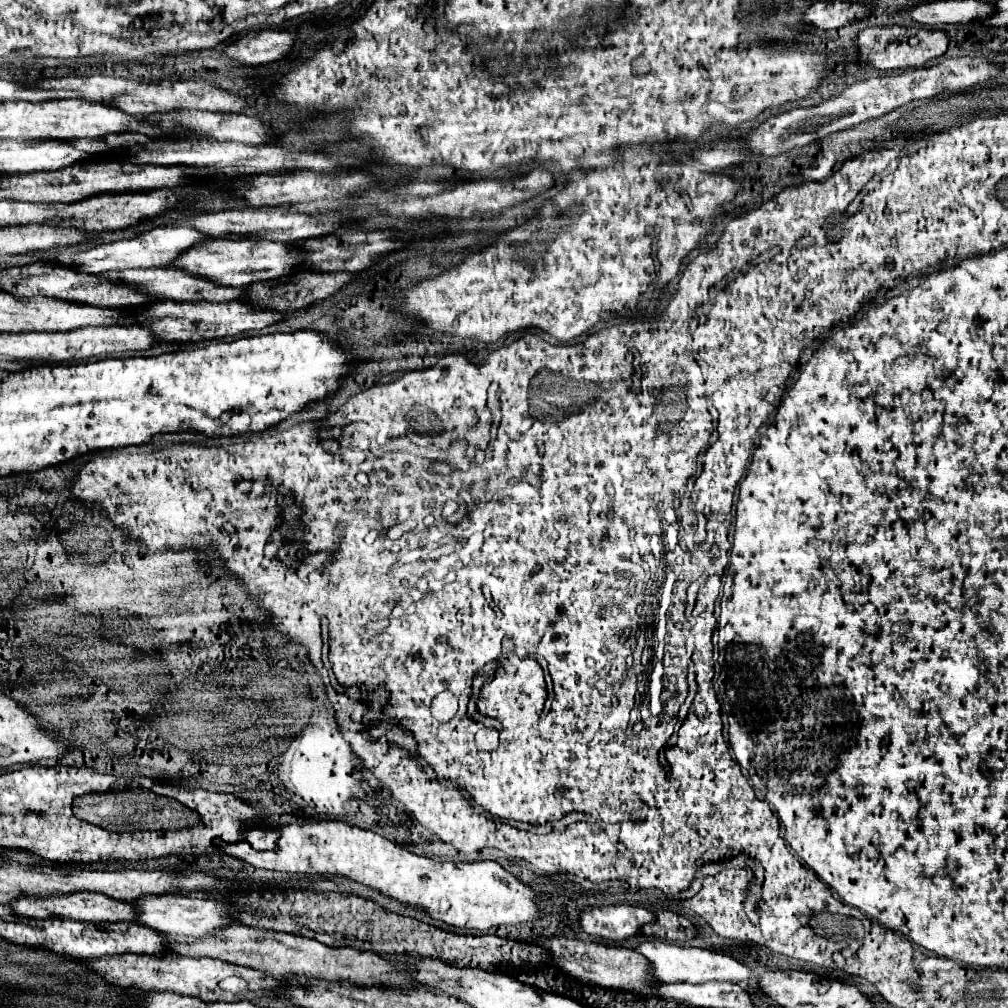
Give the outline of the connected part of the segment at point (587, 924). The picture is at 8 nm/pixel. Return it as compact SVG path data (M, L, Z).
M606 905L584 909L580 921L588 935L602 937L612 943L640 935L640 929L650 921L656 921L656 915L644 907Z

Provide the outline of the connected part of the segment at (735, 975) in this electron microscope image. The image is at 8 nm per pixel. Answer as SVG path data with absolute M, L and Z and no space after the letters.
M646 941L638 947L638 953L642 953L652 965L654 965L654 975L662 983L692 983L692 985L702 985L704 981L748 981L752 971L748 965L740 963L738 959L710 951L710 949L700 949L700 947L682 947L682 945L668 945L660 941Z

